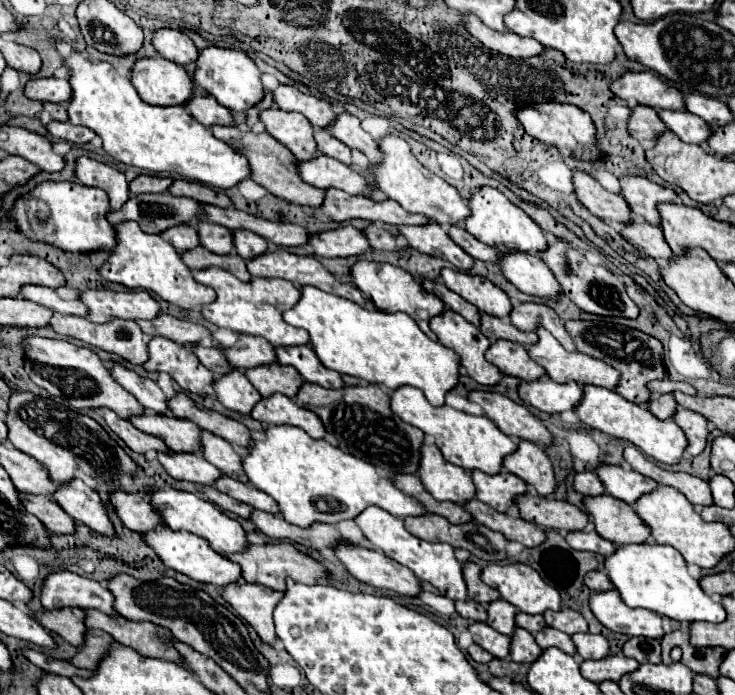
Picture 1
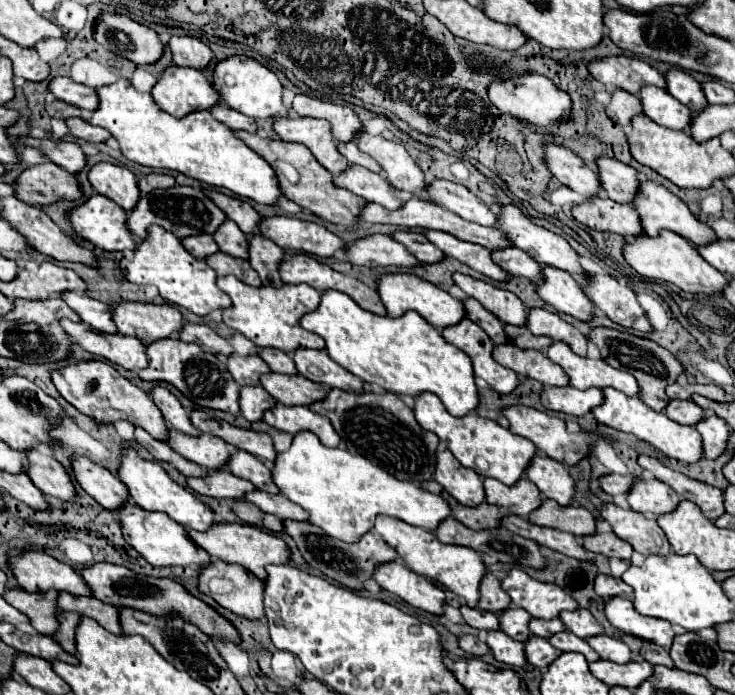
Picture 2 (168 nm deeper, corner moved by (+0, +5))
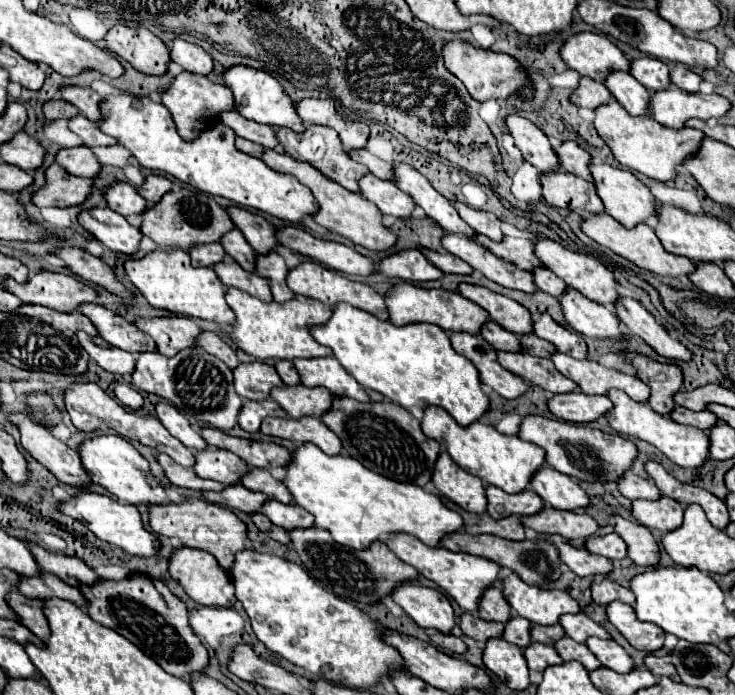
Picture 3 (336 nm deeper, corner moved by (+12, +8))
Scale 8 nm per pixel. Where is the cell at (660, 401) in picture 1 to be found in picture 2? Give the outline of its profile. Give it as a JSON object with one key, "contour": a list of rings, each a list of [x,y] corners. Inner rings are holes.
{"contour":[[[670,399],[664,413],[672,421],[678,421],[682,425],[694,425],[698,423],[698,419],[704,417],[704,411],[698,405],[694,405],[692,401],[682,401],[682,399]]]}

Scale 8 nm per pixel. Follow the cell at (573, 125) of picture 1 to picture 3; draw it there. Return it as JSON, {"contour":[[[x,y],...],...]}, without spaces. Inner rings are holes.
{"contour":[[[452,40],[452,42],[444,44],[442,56],[444,56],[446,70],[452,72],[456,78],[460,78],[462,84],[466,86],[466,90],[470,92],[470,96],[478,102],[484,102],[484,100],[490,100],[490,98],[504,100],[512,94],[520,94],[524,98],[532,96],[532,88],[530,88],[526,72],[508,54],[498,54],[498,52],[492,52],[492,50],[474,48],[472,44],[468,44],[464,40]]]}

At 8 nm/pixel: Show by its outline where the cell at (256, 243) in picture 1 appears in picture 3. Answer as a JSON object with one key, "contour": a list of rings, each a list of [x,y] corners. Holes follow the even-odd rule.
{"contour":[[[270,252],[268,256],[258,256],[256,274],[270,280],[270,290],[272,290],[272,296],[276,302],[288,302],[296,296],[286,284],[288,266],[284,264],[282,256],[278,256],[276,252]]]}

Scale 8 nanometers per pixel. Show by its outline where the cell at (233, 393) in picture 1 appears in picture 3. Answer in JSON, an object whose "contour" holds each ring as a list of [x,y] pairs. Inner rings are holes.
{"contour":[[[246,400],[244,402],[244,408],[240,410],[240,416],[238,416],[238,424],[242,430],[246,432],[260,432],[260,424],[266,416],[278,416],[278,418],[284,418],[288,416],[274,400],[264,400],[264,404],[260,402],[252,402],[252,400]]]}

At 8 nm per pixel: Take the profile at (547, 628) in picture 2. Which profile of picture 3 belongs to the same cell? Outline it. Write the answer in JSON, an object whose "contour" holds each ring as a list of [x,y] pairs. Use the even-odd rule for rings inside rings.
{"contour":[[[554,624],[552,628],[532,626],[532,638],[536,642],[542,642],[542,644],[554,644],[554,642],[558,642],[564,636],[566,636],[566,632],[564,632],[564,628],[560,624]]]}

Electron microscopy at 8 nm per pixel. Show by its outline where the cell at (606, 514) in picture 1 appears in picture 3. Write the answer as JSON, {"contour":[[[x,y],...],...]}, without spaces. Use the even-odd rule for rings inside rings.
{"contour":[[[614,516],[614,530],[622,536],[628,546],[628,556],[638,566],[656,566],[660,562],[660,546],[654,540],[652,532],[642,524],[626,520],[622,516]]]}

